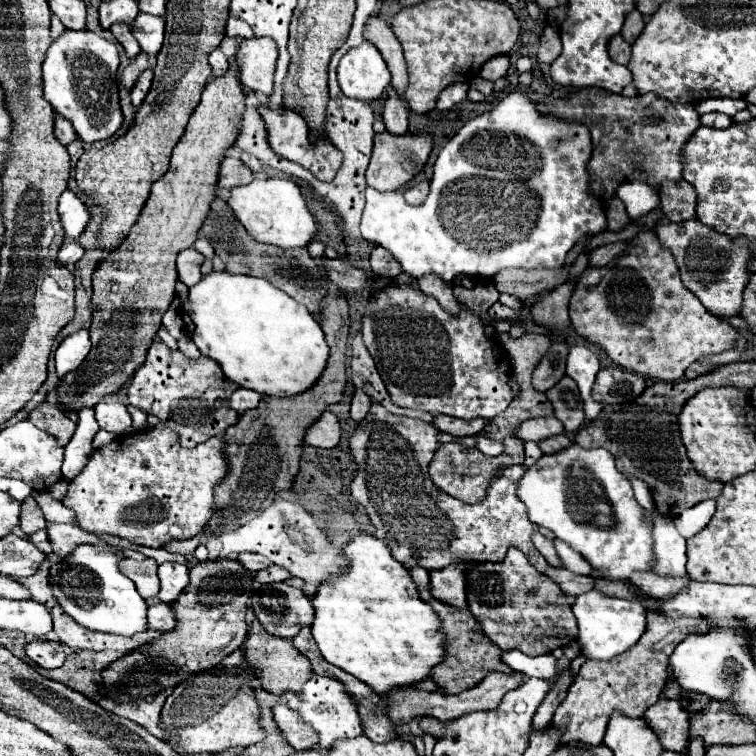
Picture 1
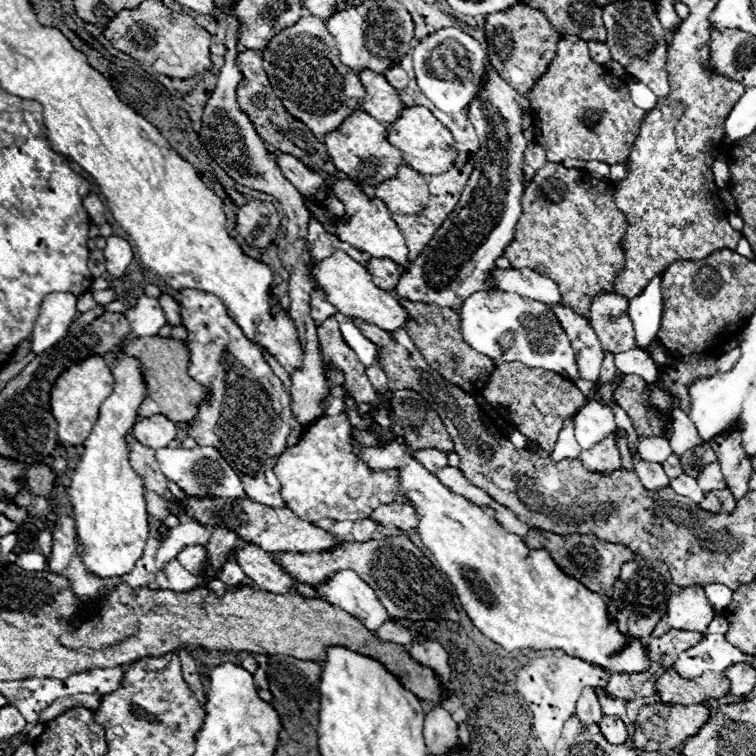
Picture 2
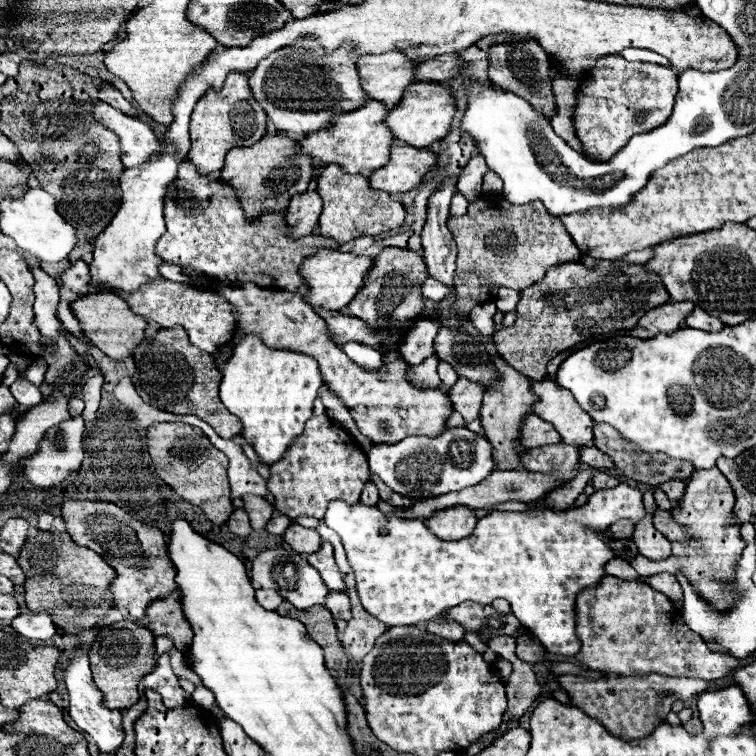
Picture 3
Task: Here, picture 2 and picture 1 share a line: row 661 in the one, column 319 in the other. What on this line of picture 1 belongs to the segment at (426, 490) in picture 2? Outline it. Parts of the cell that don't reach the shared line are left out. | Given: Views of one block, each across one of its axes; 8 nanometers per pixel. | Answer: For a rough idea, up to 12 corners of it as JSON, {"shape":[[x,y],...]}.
{"shape":[[356,534],[310,596],[330,664],[376,694],[428,678],[438,614]]}

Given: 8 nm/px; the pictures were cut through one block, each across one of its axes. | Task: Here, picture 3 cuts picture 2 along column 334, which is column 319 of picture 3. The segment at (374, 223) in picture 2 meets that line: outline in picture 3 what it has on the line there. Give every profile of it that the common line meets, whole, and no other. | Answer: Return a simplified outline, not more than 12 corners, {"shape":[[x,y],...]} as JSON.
{"shape":[[326,166],[320,236],[344,244],[404,224],[402,204],[366,176]]}

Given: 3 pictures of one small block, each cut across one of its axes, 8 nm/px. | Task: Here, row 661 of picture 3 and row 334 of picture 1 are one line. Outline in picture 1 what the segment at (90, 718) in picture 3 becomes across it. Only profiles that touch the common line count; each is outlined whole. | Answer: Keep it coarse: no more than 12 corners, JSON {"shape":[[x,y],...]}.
{"shape":[[88,330],[62,340],[56,350],[56,374],[78,370],[90,352]]}

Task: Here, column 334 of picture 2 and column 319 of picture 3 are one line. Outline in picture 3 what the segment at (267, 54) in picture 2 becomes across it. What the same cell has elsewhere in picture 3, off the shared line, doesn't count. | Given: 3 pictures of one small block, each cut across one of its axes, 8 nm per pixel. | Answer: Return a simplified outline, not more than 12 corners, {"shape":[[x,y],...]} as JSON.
{"shape":[[314,38],[262,60],[248,84],[300,140],[366,102],[352,46]]}

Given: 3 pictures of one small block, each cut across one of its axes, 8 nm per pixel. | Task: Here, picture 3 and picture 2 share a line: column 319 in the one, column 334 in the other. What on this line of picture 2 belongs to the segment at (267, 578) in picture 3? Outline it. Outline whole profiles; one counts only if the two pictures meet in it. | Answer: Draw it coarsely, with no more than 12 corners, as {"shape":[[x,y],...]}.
{"shape":[[354,570],[314,588],[372,632],[388,620],[376,592]]}

